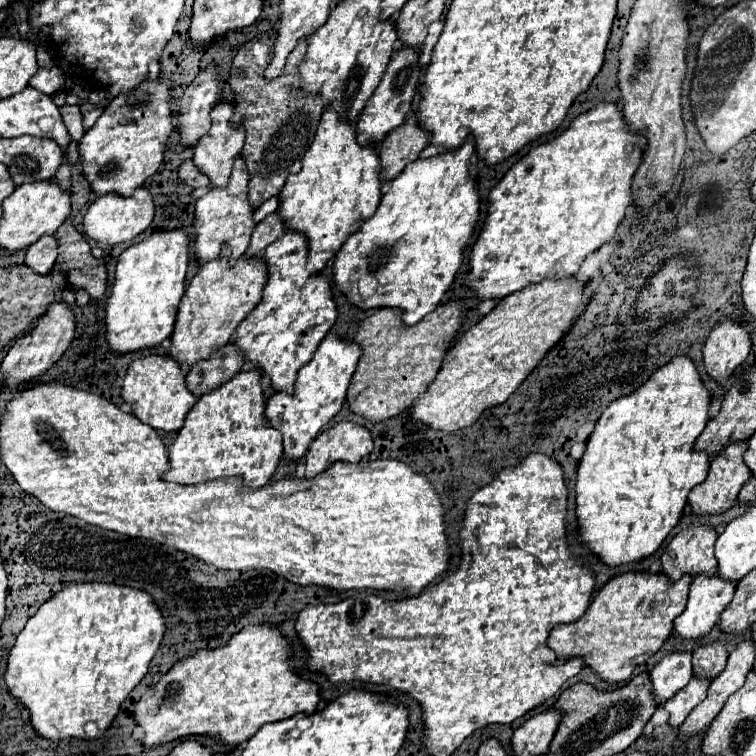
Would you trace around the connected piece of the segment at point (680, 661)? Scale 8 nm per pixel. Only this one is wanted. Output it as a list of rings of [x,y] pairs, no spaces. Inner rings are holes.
[[[670,652],[666,654],[656,668],[650,672],[652,694],[656,706],[664,706],[674,698],[692,678],[692,656],[688,652]]]

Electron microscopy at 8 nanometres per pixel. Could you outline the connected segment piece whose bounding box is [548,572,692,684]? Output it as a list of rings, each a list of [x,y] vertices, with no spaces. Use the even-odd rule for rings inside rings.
[[[620,574],[596,594],[586,616],[564,626],[558,624],[548,636],[548,646],[562,662],[582,658],[584,666],[592,668],[608,684],[624,682],[630,678],[634,668],[656,654],[672,634],[674,618],[686,608],[690,582],[690,576],[682,576],[678,582],[670,584],[664,574]]]

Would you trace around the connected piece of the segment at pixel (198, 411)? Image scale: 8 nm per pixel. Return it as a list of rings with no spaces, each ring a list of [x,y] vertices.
[[[242,370],[238,376],[234,376],[230,382],[226,382],[222,388],[214,390],[212,394],[208,392],[204,398],[200,398],[194,408],[188,412],[186,422],[182,430],[178,432],[174,444],[168,450],[168,462],[170,470],[162,474],[166,482],[176,482],[176,484],[200,484],[216,478],[230,478],[230,476],[242,476],[244,486],[248,488],[262,488],[264,484],[270,482],[270,478],[276,472],[276,466],[282,458],[282,436],[274,428],[266,426],[264,420],[264,396],[260,388],[262,374],[260,370]]]

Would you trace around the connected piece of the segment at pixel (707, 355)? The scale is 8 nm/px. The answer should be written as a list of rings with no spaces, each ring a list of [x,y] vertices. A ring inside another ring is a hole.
[[[730,320],[716,324],[702,348],[708,376],[718,384],[724,384],[726,378],[730,378],[734,370],[746,360],[750,346],[750,336],[740,324]]]

